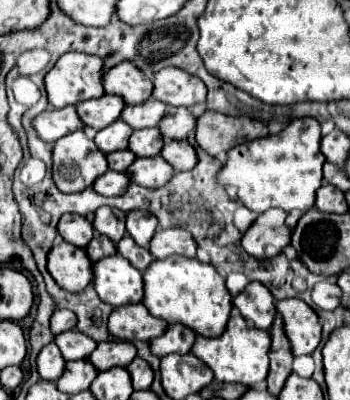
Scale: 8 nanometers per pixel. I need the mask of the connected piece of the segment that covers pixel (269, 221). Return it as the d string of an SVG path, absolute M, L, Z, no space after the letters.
M270 209L258 215L244 233L242 247L256 259L270 259L290 245L290 233L292 229L286 225L286 213L282 209Z

